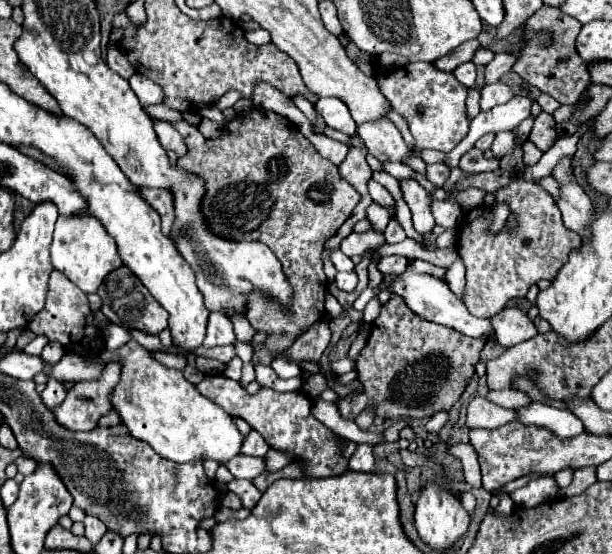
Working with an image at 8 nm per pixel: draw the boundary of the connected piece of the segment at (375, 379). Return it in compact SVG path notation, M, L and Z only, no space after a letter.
M392 295L386 305L382 305L380 317L372 323L370 337L366 347L358 355L358 379L364 385L364 393L360 395L346 395L334 405L340 405L340 411L346 419L356 419L364 407L376 405L376 415L388 419L424 419L432 417L438 411L450 409L466 389L466 383L474 375L474 365L480 359L480 351L486 341L470 341L462 337L458 331L434 323L422 321L422 317L414 315L408 305L398 295Z

